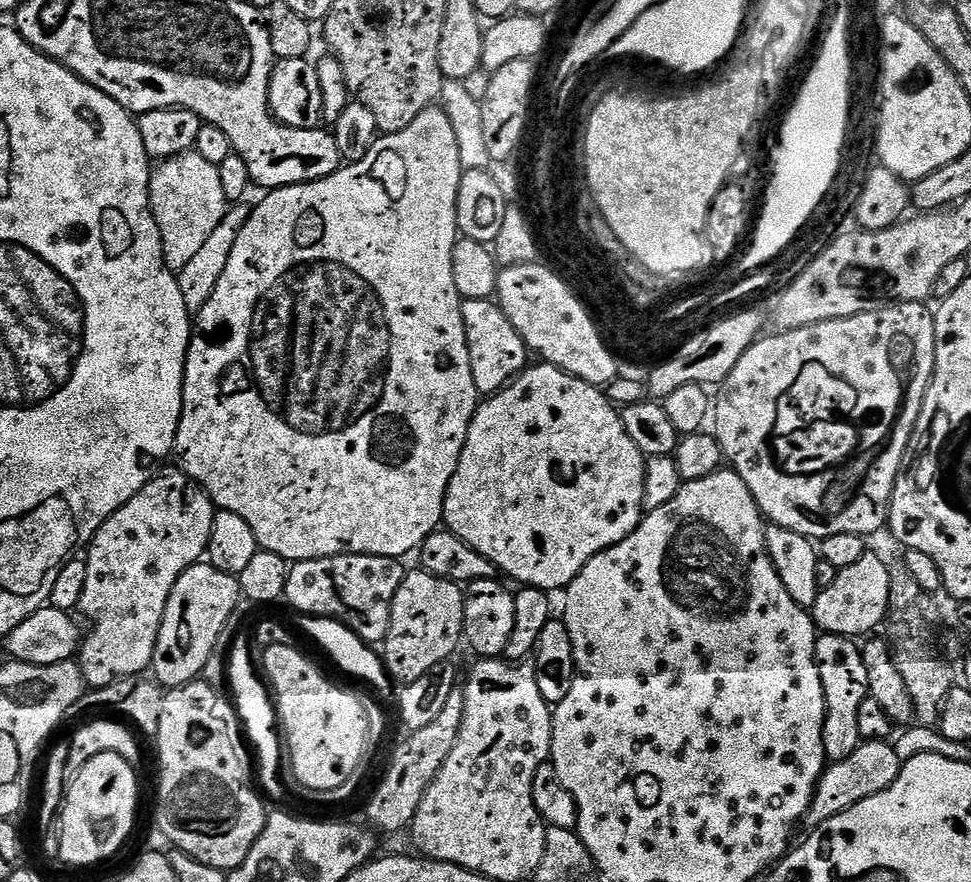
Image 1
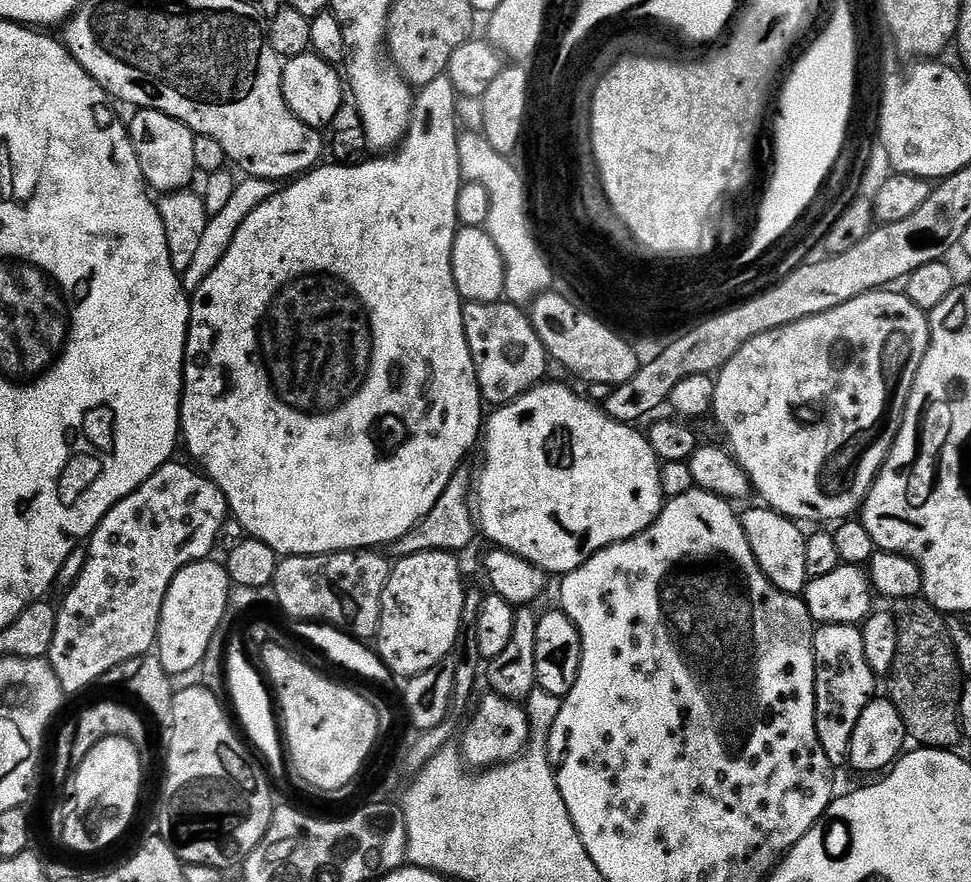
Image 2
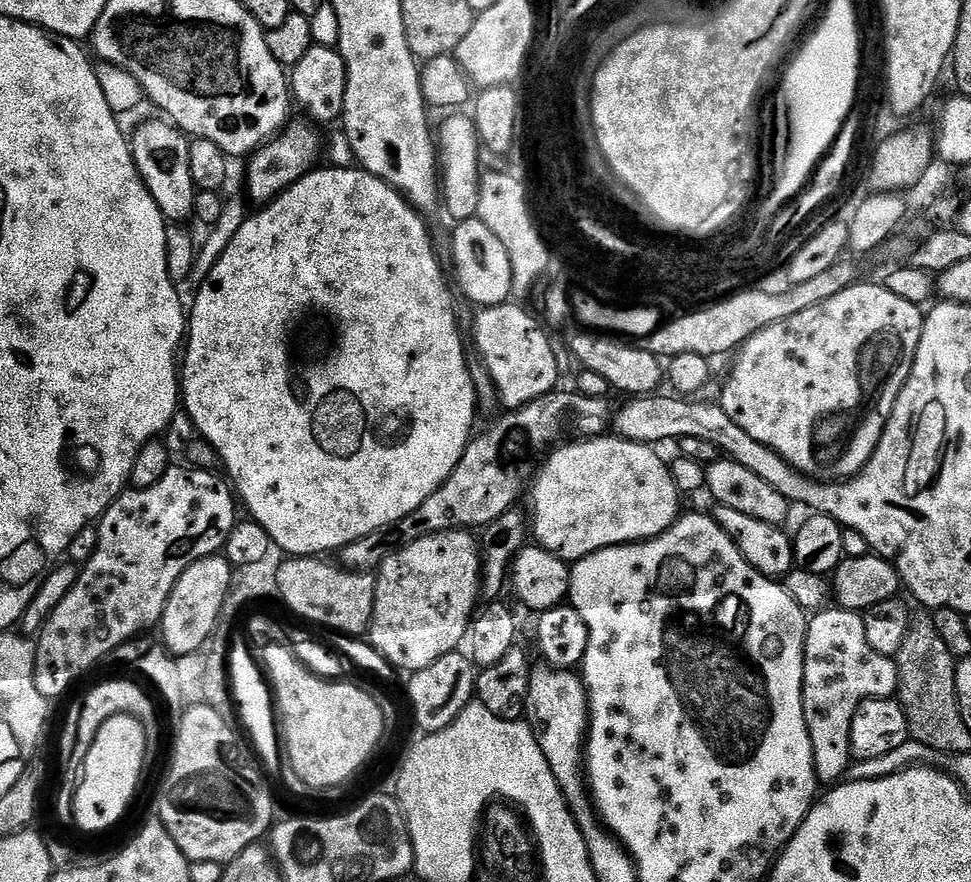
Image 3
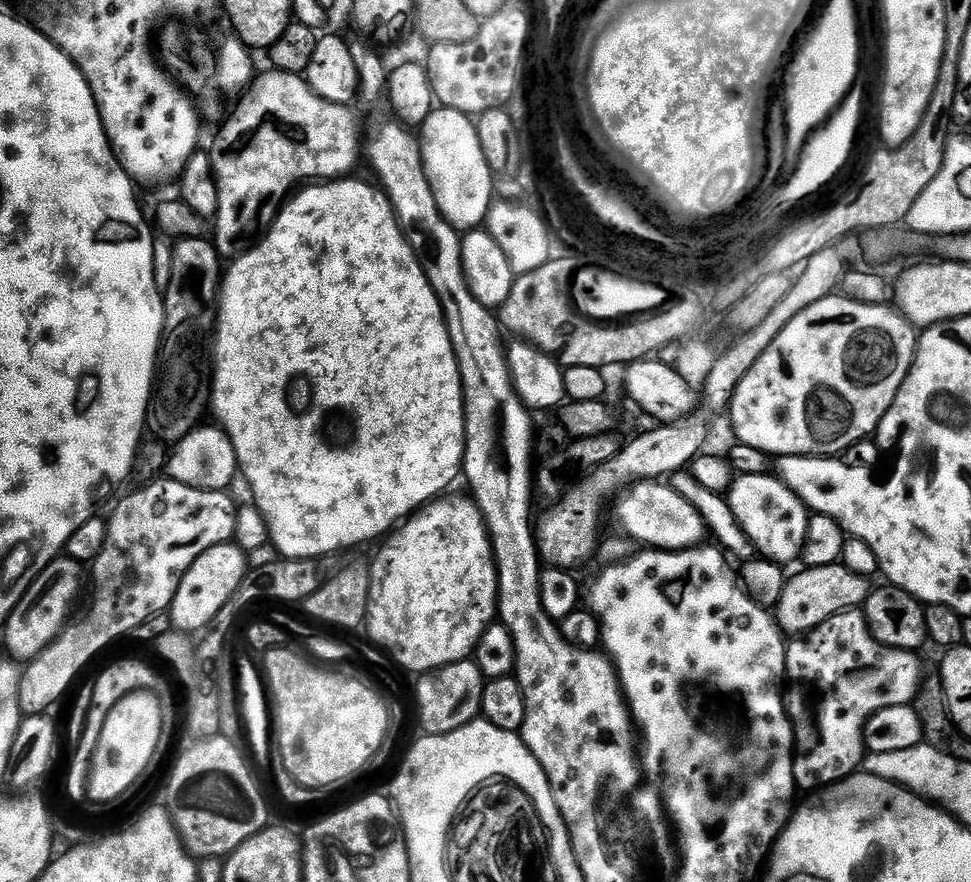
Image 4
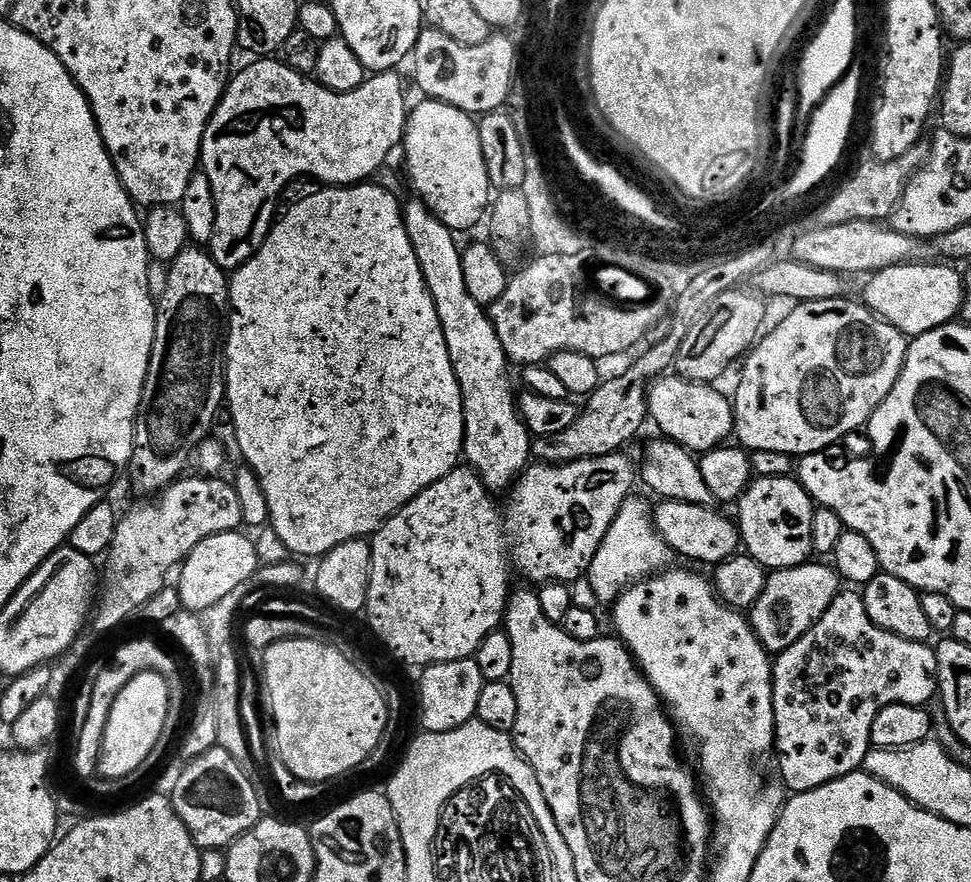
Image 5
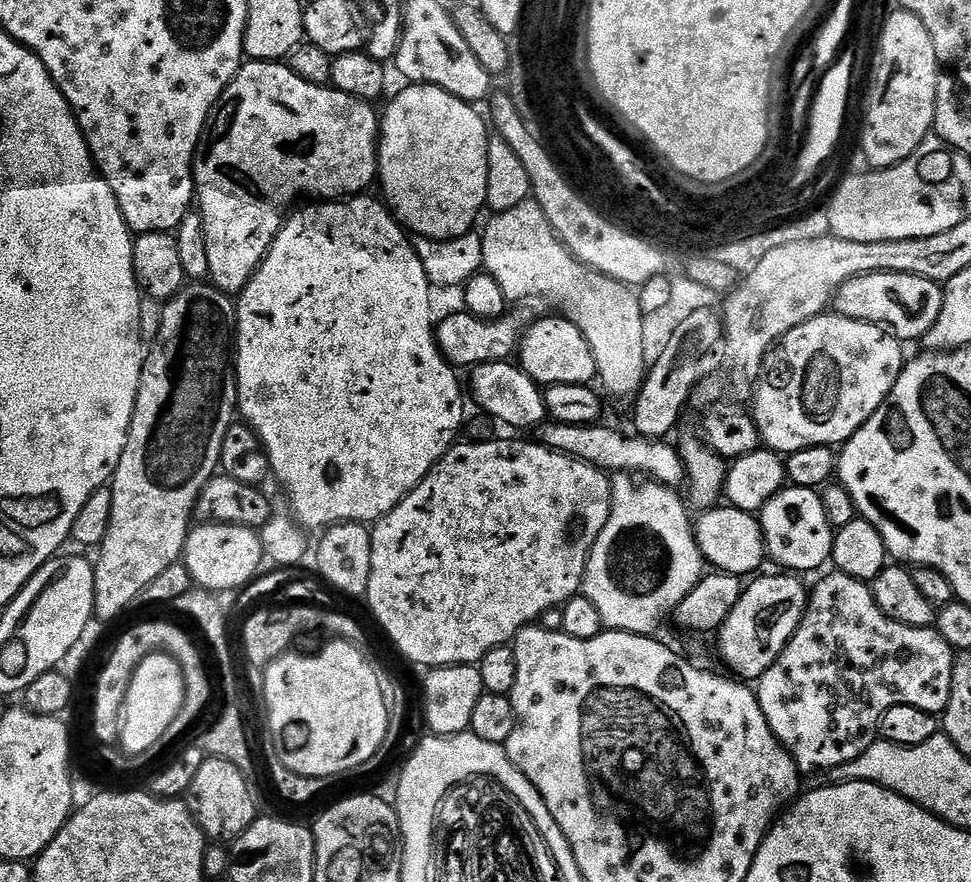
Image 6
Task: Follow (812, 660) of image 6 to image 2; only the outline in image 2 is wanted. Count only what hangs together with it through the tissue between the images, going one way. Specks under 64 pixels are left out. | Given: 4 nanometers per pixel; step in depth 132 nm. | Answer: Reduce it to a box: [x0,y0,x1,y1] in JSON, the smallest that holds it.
[812,624,878,769]

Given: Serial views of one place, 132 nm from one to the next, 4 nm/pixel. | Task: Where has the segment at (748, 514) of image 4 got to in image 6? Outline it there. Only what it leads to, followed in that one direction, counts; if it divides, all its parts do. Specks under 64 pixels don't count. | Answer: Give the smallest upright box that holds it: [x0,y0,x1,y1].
[758,486,834,574]

